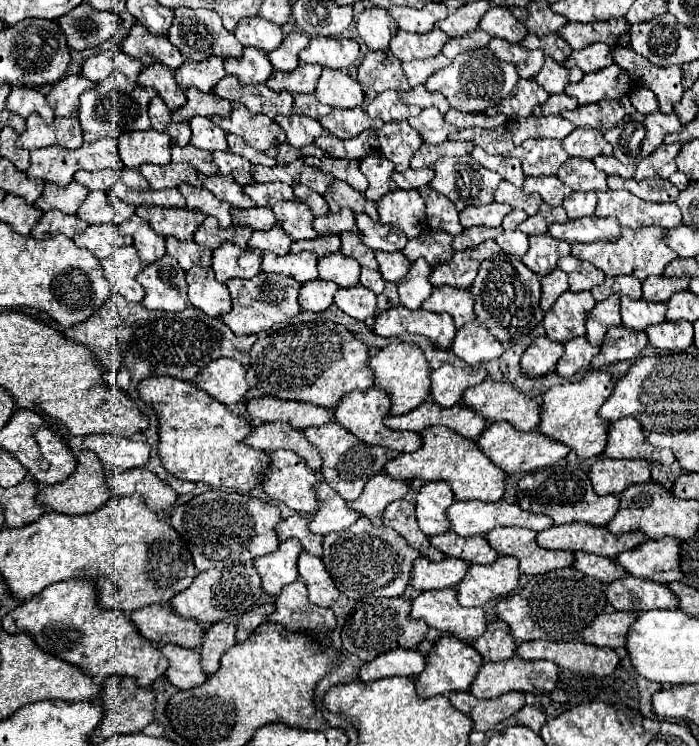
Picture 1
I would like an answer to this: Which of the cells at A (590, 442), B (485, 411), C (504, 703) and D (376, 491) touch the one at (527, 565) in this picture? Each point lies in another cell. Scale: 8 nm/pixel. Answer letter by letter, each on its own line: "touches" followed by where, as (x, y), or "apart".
A: apart
B: apart
C: apart
D: apart

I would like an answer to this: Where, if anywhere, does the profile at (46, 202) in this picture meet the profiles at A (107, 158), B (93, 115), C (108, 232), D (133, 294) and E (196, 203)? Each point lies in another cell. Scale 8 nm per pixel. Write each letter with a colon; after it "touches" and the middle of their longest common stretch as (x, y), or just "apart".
A: touches (57, 184)
B: apart
C: apart
D: apart
E: apart

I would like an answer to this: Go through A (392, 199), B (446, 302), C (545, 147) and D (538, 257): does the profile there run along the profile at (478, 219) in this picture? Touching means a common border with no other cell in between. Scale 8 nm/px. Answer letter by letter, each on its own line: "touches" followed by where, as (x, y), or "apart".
A: apart
B: apart
C: apart
D: apart

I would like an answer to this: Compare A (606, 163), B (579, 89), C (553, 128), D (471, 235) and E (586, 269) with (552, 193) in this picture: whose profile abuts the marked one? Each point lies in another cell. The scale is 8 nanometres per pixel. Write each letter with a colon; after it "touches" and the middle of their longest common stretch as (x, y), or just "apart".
A: apart
B: apart
C: apart
D: apart
E: apart

